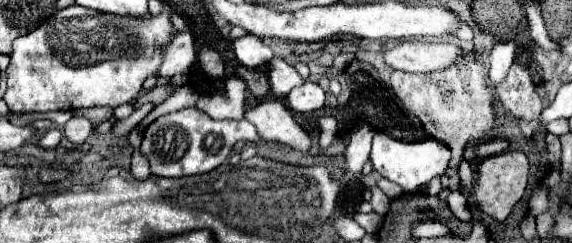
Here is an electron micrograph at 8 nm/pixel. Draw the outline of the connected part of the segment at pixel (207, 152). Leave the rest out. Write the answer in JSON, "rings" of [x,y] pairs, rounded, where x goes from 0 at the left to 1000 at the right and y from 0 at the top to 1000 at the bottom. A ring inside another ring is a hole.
{"rings":[[[344,440],[316,449],[295,473],[278,481],[264,514],[257,514],[250,547],[247,621],[260,646],[264,712],[274,728],[327,728],[365,712],[379,679],[386,679],[407,597],[414,580],[435,580],[446,597],[460,597],[463,580],[449,547],[449,523],[428,490],[421,498],[372,498],[362,465]]]}

